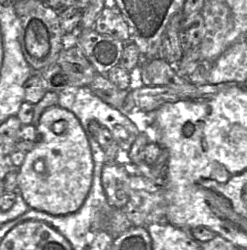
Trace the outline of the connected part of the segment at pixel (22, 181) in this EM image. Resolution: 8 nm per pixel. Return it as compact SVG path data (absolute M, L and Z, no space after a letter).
M59 105L46 109L35 128L36 143L17 169L17 190L30 209L56 216L75 213L93 180L94 161L85 132L77 117Z

